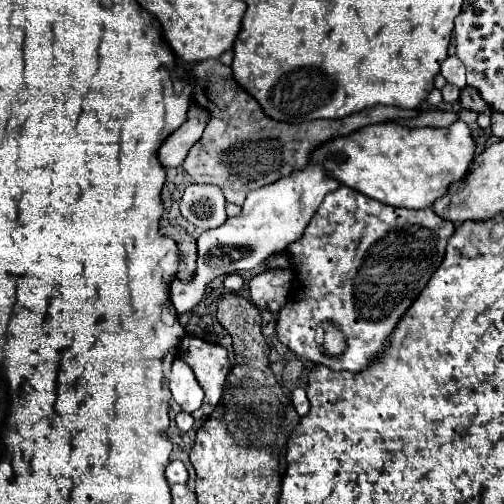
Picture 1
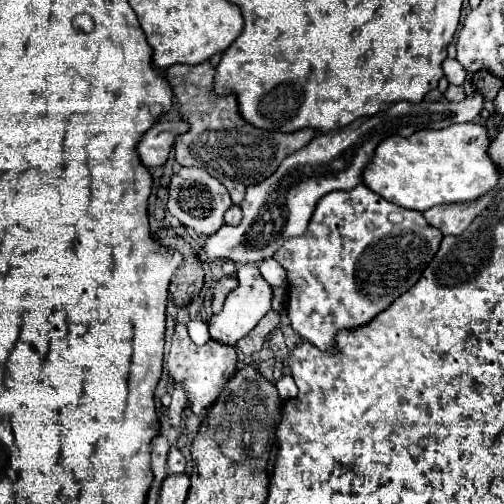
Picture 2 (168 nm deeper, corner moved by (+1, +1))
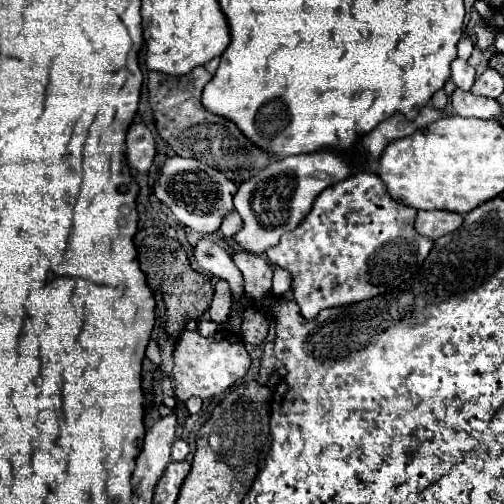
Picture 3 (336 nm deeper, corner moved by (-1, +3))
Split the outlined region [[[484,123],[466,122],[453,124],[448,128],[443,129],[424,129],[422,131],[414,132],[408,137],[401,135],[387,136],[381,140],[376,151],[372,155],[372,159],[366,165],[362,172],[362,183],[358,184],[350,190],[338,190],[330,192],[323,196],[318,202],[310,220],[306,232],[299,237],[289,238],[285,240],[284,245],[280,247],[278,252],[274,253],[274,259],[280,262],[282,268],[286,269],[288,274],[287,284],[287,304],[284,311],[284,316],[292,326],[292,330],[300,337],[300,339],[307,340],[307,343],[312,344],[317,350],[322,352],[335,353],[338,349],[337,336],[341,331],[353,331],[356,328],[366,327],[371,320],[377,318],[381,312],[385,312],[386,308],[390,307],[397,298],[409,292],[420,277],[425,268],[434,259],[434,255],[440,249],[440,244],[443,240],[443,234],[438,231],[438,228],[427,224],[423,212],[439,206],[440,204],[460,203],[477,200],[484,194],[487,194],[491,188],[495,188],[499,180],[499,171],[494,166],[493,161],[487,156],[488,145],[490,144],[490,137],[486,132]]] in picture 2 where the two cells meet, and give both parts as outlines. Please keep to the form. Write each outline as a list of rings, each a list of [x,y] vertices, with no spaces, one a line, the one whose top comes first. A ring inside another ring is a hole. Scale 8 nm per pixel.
[[[466,122],[453,124],[443,129],[424,129],[408,137],[387,136],[376,146],[372,159],[364,168],[361,176],[362,183],[372,192],[382,196],[384,200],[397,204],[401,208],[409,208],[422,213],[440,204],[477,200],[487,194],[491,188],[495,188],[499,180],[499,171],[487,156],[491,139],[486,130],[482,122]]]
[[[364,183],[350,190],[330,192],[318,202],[306,232],[285,240],[284,245],[274,253],[273,258],[280,262],[288,274],[284,316],[300,339],[307,340],[319,351],[335,353],[339,332],[366,327],[418,283],[440,249],[442,240],[442,232],[427,224],[422,212],[388,202]]]

